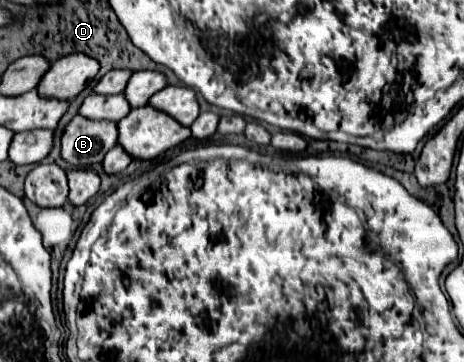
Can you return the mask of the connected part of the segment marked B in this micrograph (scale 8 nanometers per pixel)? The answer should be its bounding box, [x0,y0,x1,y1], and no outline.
[59,116,117,168]

